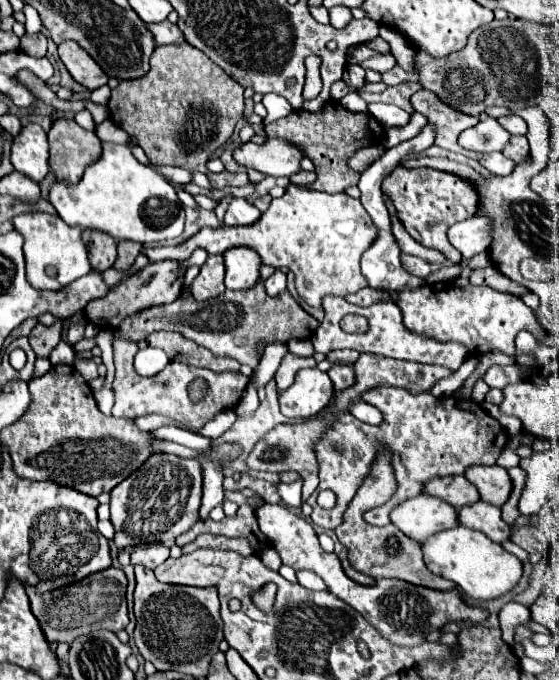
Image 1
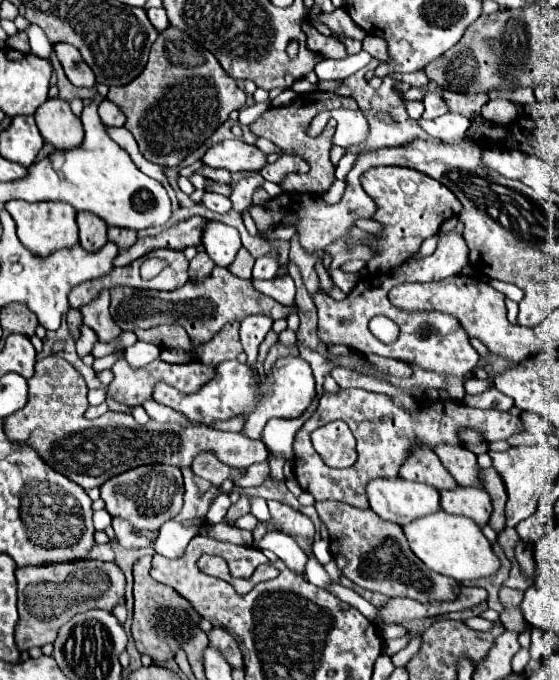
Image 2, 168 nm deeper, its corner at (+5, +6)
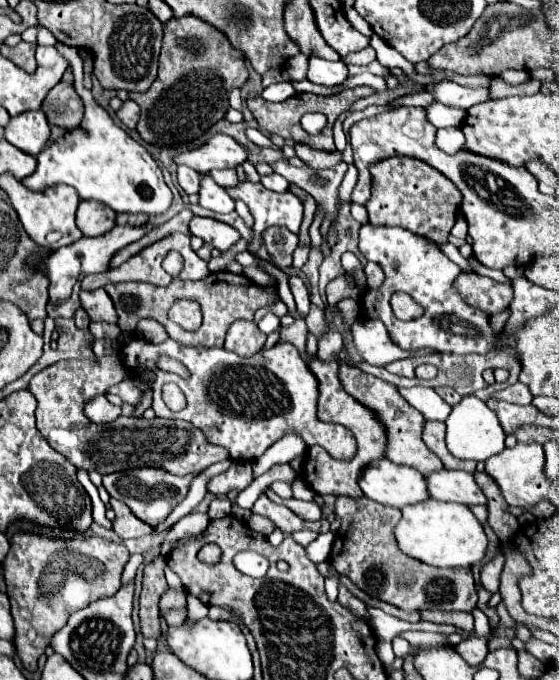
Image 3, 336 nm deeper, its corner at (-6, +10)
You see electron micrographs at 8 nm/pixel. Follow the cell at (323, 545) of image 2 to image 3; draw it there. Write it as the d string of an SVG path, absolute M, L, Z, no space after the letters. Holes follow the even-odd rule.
M329 565L329 575L325 579L325 591L330 601L335 601L338 598L339 573L333 569L333 565Z

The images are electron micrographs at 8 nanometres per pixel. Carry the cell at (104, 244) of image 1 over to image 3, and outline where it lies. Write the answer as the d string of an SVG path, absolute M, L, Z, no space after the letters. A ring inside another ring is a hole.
M81 201L77 209L77 223L83 235L87 237L99 237L115 227L117 213L111 211L111 207L97 203L97 201Z

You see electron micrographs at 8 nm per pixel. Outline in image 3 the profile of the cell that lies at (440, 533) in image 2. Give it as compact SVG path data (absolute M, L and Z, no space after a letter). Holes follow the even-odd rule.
M429 499L401 511L403 517L399 527L395 527L395 537L403 553L433 567L473 567L475 563L483 561L489 539L483 531L483 525L477 521L469 507Z

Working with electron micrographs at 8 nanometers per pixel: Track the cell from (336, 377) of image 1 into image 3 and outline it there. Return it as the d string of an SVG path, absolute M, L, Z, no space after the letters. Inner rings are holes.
M343 363L339 367L339 379L343 383L343 389L351 397L355 397L357 401L361 401L369 409L375 409L375 413L379 415L379 419L383 421L383 425L387 425L387 439L389 439L389 443L387 443L387 451L389 451L387 457L393 463L409 465L409 467L417 469L423 475L429 475L433 471L441 471L443 469L443 463L439 461L439 457L435 453L431 453L431 449L423 441L425 417L413 405L409 405L401 397L399 389L393 383L387 383L387 381L383 381L383 379L371 375L371 373L365 373L359 367L347 365L347 363Z

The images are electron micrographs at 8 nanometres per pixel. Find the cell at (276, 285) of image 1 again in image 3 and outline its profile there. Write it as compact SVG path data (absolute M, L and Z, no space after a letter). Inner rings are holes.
M269 227L263 231L263 241L267 245L273 265L277 265L279 269L291 267L293 251L299 243L295 233L291 233L287 227Z

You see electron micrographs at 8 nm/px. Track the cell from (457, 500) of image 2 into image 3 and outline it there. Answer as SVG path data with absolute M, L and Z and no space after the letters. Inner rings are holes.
M435 471L427 475L429 493L437 501L455 501L463 505L487 505L487 497L467 471Z

